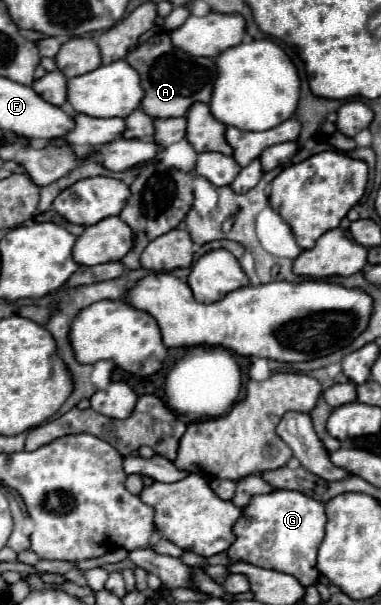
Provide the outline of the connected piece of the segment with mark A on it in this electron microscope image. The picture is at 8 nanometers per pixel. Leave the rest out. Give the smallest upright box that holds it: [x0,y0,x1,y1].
[125,33,217,119]

